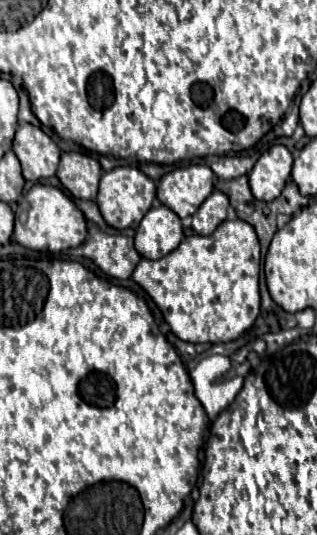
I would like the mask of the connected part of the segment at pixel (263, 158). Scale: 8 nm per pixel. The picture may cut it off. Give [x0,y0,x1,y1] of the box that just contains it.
[248,145,292,201]

